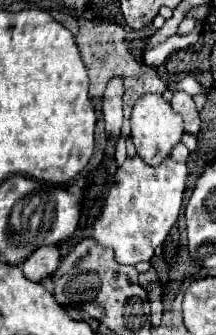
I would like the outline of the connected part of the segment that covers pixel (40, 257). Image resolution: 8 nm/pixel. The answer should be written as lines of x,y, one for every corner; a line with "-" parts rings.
42,246
34,250
22,264
24,276
28,276
34,282
40,282
44,276
50,276
60,262
60,254
56,246

